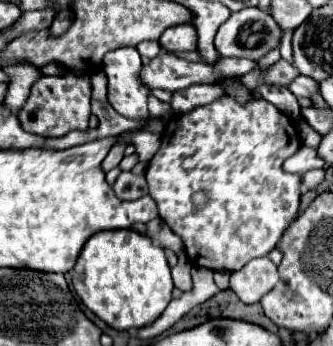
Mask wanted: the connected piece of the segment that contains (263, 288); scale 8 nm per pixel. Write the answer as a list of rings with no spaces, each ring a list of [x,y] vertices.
[[[263,256],[263,258],[253,258],[241,270],[231,272],[229,288],[245,304],[255,304],[261,300],[261,296],[265,296],[269,290],[275,288],[277,280],[279,280],[277,266],[271,262],[269,256]]]

